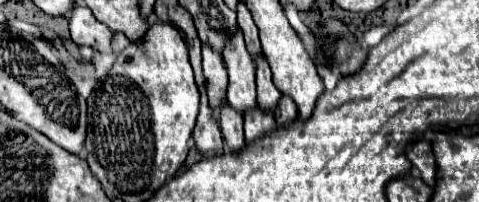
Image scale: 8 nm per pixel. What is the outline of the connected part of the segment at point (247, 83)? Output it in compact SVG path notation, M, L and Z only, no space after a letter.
M238 32L224 48L222 52L224 64L228 70L228 104L234 106L238 112L254 110L258 106L256 102L256 66L250 54L246 52L242 32Z

